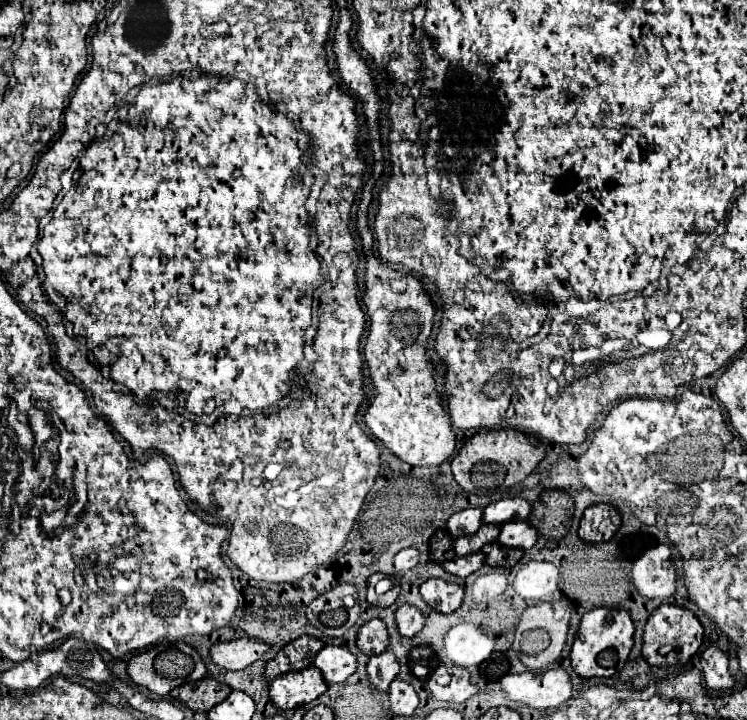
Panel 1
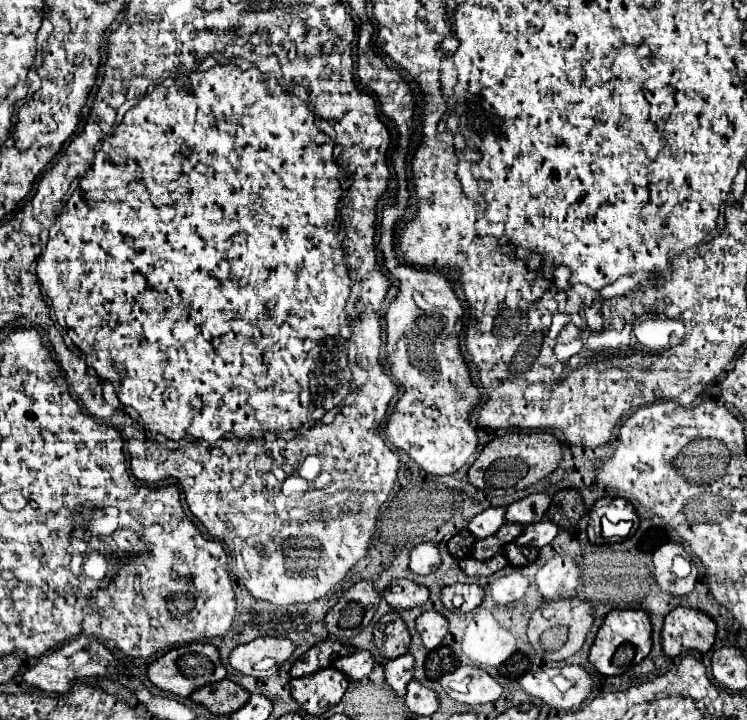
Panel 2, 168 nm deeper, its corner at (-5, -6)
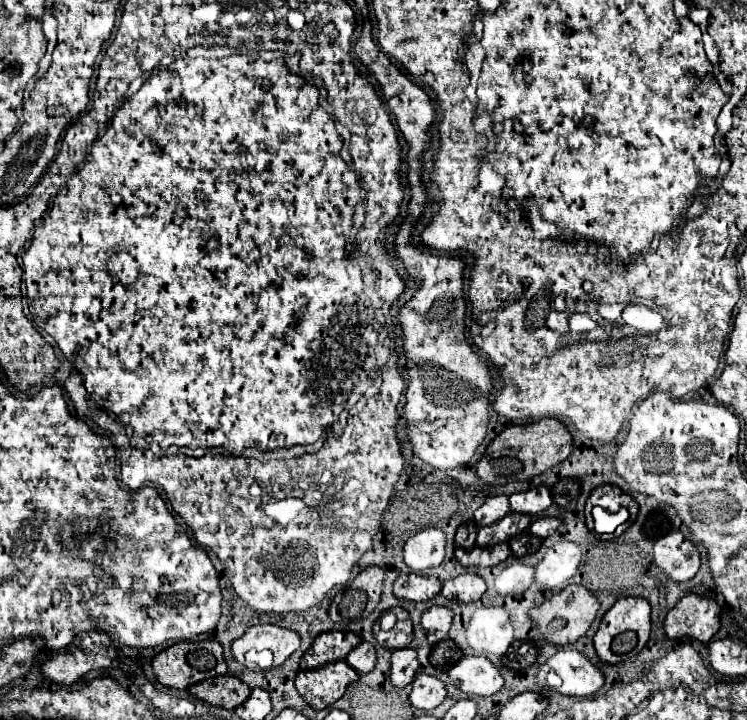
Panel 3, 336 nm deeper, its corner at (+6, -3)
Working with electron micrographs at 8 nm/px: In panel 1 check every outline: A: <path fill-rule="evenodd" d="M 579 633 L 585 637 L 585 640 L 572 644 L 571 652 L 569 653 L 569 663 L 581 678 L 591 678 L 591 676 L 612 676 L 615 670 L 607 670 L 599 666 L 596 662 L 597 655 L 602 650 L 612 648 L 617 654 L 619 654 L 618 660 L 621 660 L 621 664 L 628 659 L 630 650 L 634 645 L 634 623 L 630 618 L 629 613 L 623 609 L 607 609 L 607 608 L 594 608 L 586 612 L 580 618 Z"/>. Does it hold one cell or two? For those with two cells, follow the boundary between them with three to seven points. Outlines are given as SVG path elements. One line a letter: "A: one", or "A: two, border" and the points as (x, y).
A: one

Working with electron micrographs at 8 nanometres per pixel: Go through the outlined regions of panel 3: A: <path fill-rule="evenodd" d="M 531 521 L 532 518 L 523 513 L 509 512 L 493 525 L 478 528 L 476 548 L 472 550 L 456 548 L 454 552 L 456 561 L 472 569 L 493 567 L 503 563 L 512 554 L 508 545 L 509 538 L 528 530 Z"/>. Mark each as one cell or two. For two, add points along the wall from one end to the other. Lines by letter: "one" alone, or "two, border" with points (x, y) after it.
A: two, border (507, 542), (503, 541), (487, 547), (476, 548)

